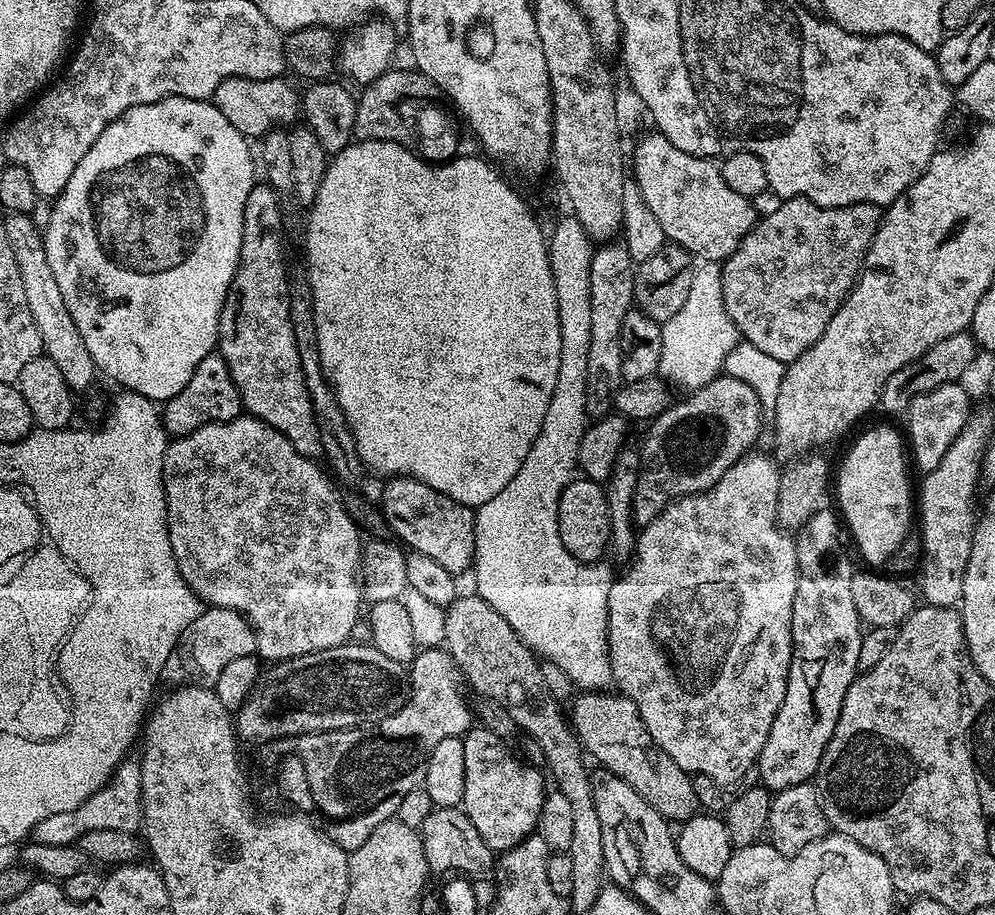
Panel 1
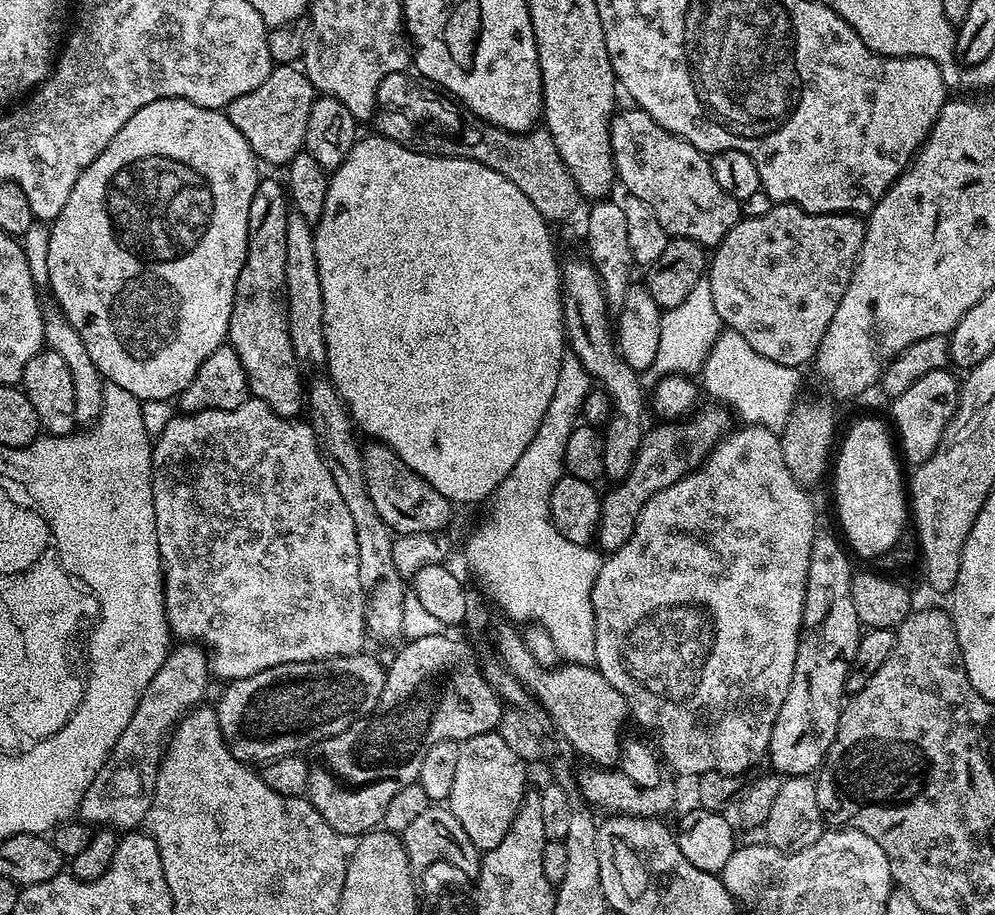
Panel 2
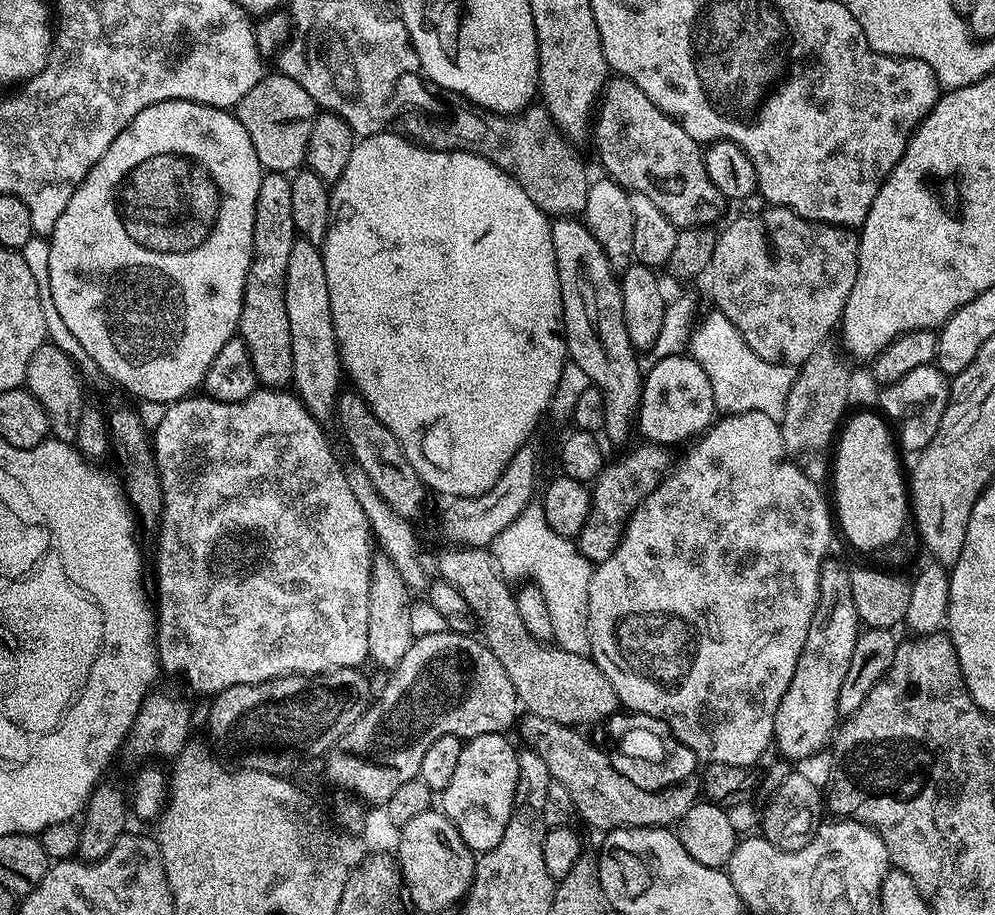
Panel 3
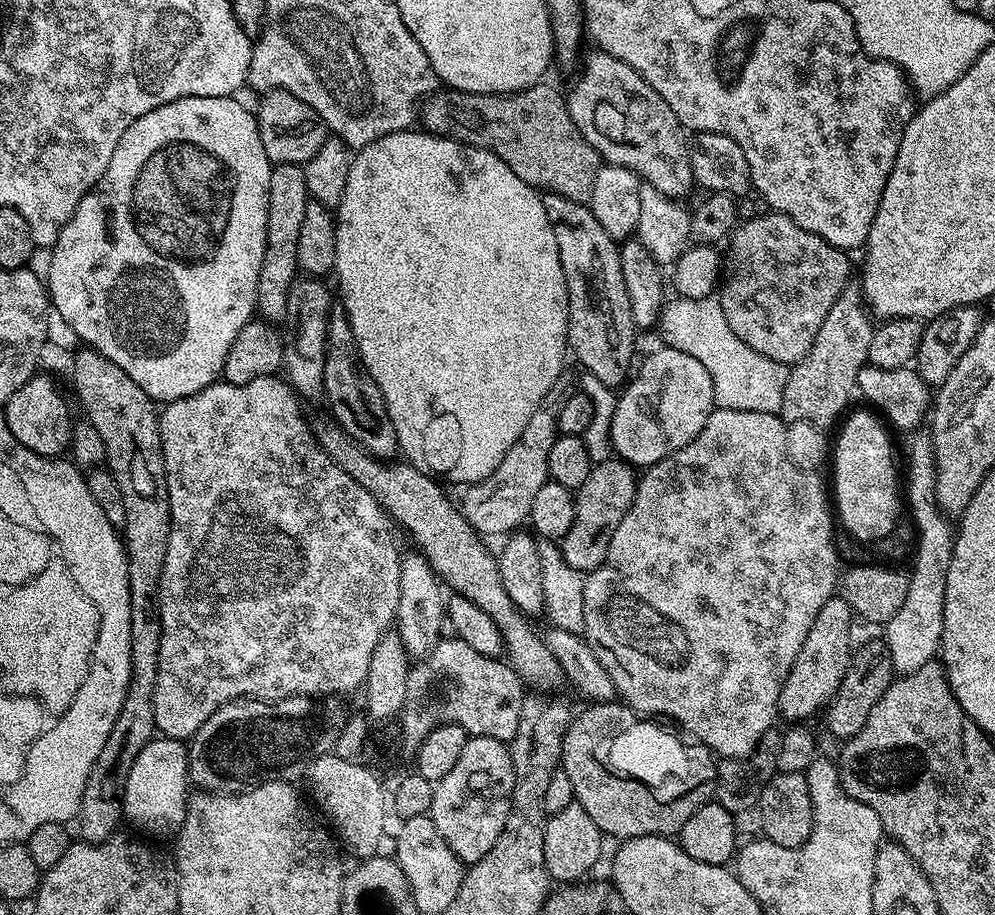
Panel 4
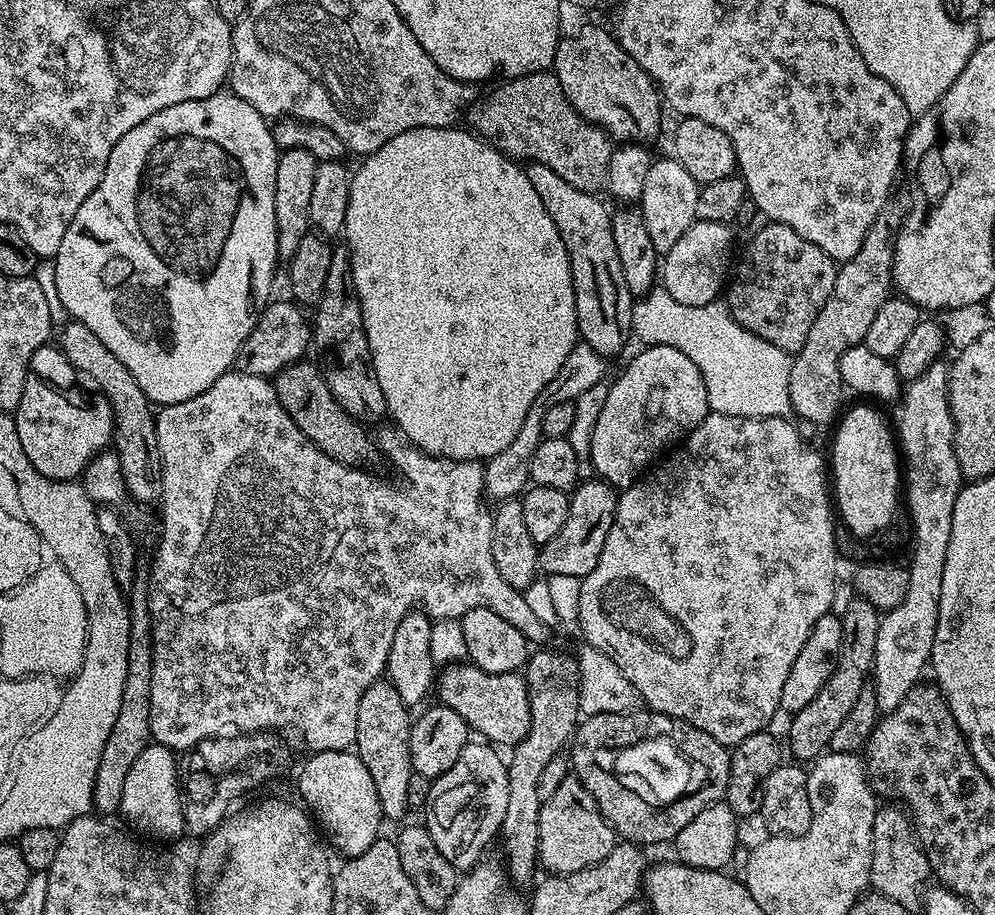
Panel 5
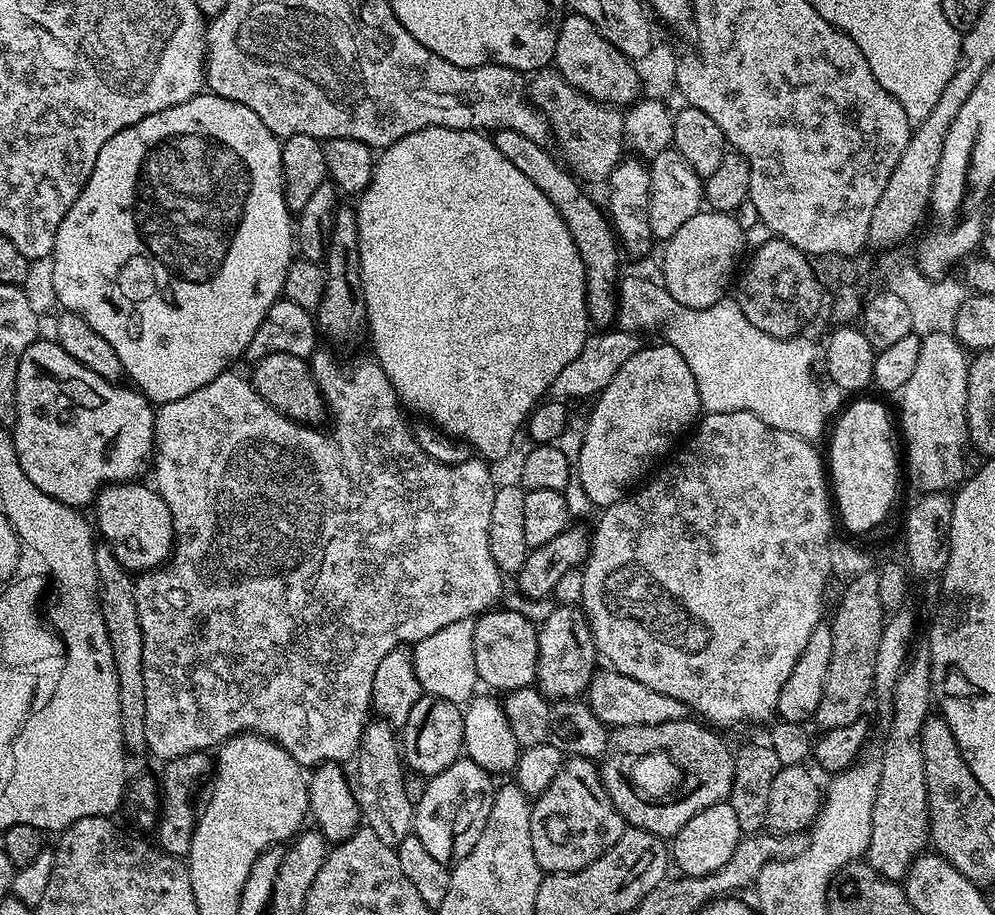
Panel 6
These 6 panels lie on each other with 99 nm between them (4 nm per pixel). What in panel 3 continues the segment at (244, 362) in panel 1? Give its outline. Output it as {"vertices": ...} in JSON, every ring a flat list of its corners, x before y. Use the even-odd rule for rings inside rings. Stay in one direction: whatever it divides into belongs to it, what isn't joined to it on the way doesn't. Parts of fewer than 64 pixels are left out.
{"vertices":[[265,171,258,188,252,265,244,287,238,329,238,334,250,350,257,381,264,386,284,386,292,378,290,321,287,318,285,295,290,250,294,249,297,239,292,181,285,173]]}

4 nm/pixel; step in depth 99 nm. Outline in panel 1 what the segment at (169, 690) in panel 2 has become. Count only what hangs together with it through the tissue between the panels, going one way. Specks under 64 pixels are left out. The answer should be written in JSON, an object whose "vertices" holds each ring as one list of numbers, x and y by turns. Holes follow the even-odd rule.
{"vertices":[[208,606,198,618,194,618,194,622,190,622,190,626,186,626,186,630,182,630,174,650,170,650,170,658,166,658,162,676,172,686,212,688,218,682,218,674,222,674,226,662,234,662,234,658,251,656,255,652,256,631,243,612],[126,758,116,767,114,775,90,798,86,798,86,802,82,802,82,806,44,818,42,822,38,822,36,828,32,829,30,836,35,843,42,846,66,846,76,844,92,830,122,830,139,833,143,819,140,761,136,758]]}

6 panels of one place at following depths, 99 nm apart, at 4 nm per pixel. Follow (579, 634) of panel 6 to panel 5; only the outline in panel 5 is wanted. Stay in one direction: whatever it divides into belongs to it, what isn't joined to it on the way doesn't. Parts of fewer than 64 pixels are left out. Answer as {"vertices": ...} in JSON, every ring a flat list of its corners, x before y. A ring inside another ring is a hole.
{"vertices":[[544,650,533,651,522,669,530,698,530,730,526,738,511,749,512,757,509,755,506,760,510,798,506,801,506,818,502,829,503,859,509,881,516,886,531,885,536,868,538,872,538,818,542,803,538,798,538,778,542,778,542,769,548,765,550,758,561,755,569,747,582,719,578,706,580,671,575,655,571,651,540,651]]}

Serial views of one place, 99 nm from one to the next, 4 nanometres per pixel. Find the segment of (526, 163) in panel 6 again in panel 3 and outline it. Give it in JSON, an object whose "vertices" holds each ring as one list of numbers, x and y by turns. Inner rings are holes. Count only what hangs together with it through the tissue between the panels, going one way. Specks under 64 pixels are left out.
{"vertices":[[556,218,551,221,554,258,558,270,558,282,564,307,564,341,568,344,571,363,586,370,589,385,600,389,604,408,603,435,608,435,616,444,624,444,634,432,634,421,640,406,642,373,639,370,637,349,632,347,630,334,626,334,626,322,622,318,622,294,620,281,612,263,606,258,604,248,598,246,598,238,580,218]]}

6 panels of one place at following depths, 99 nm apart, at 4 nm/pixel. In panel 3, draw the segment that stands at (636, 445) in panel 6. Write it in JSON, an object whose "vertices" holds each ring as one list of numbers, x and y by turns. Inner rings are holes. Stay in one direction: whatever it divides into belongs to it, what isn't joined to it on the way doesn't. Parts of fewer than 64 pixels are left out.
{"vertices":[[679,354,662,358,643,377,640,406,634,424,647,443,669,446,680,444,683,440,691,441,707,432,717,412,714,391,706,371,691,355]]}

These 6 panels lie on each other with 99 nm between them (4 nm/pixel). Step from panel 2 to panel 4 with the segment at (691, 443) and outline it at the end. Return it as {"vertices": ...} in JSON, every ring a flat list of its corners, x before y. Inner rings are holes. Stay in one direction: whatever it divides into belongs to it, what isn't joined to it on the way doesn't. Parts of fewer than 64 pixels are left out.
{"vertices":[[619,458,611,459,604,460,601,464,600,461,593,463,590,478,586,478,586,482,575,489,574,522,570,522,570,530,566,530,563,540,558,544,566,566,572,566,574,570,585,574,602,566,608,553,610,538,614,530,618,530,618,522,622,522,626,510,630,510,634,502,637,473,631,464,625,464]]}

